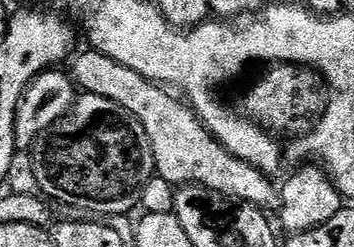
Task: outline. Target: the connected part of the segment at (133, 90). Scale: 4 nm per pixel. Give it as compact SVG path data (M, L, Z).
M95 50L87 51L77 51L70 60L70 75L77 89L81 93L102 94L102 98L118 102L118 106L142 122L142 130L146 130L150 146L154 150L154 162L159 176L166 178L173 186L201 184L203 188L210 188L223 196L257 206L267 205L271 196L273 199L274 188L272 192L268 185L271 184L269 177L223 148L179 95L122 66L122 62L114 62L114 58L106 54Z

